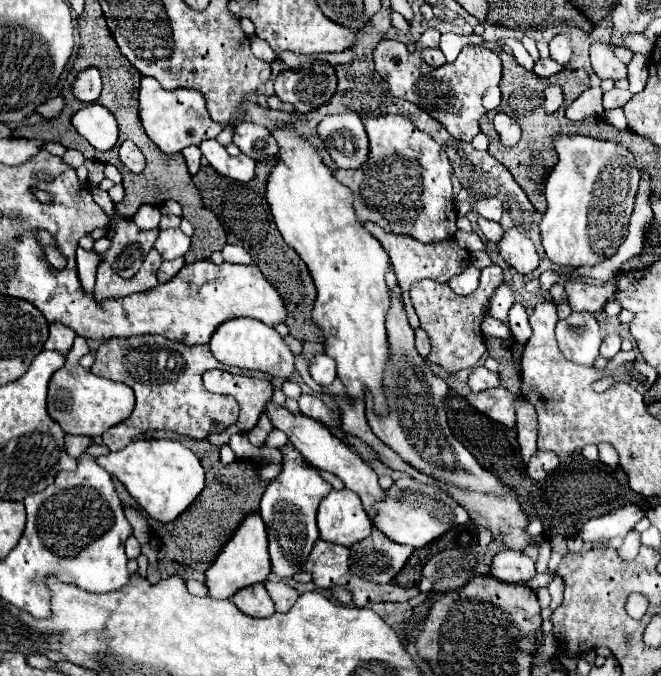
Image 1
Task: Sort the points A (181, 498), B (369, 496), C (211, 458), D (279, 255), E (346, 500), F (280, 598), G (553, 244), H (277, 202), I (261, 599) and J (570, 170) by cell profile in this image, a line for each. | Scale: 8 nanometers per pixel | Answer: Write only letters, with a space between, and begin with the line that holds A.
A
B
C
D
E
F
G J
H
I

